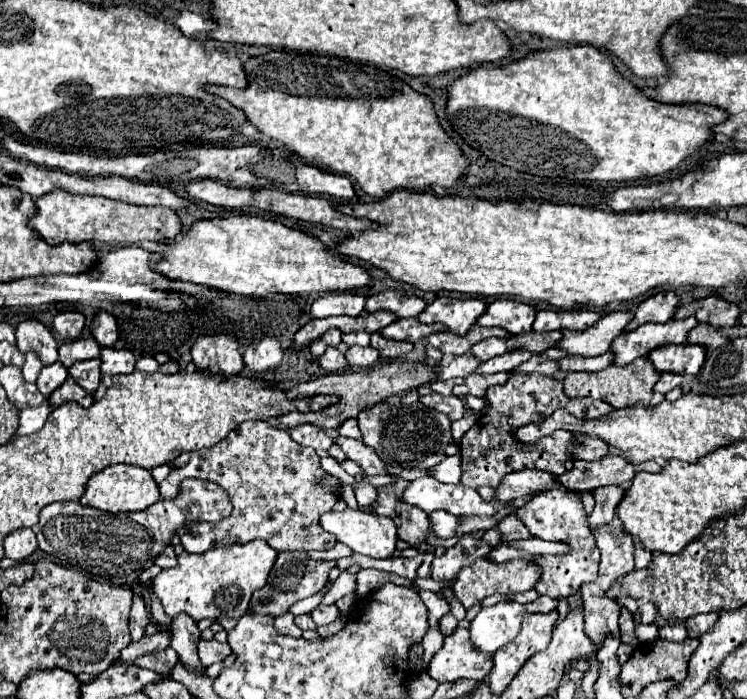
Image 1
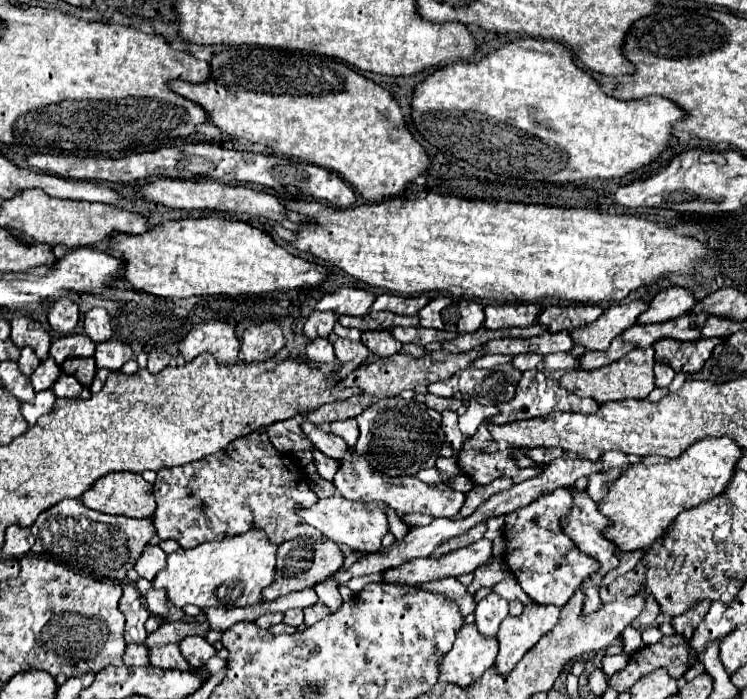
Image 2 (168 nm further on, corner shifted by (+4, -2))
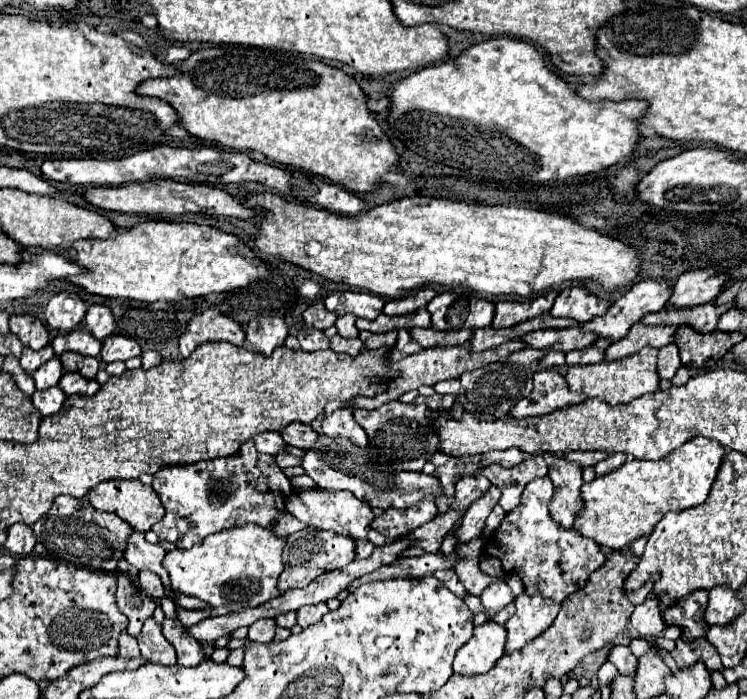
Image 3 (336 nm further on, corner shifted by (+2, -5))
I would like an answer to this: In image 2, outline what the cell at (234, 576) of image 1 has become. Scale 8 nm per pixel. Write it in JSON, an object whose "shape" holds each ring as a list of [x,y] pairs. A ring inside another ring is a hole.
{"shape":[[[262,530],[220,542],[204,542],[198,548],[168,554],[168,566],[154,578],[154,588],[162,588],[176,608],[194,604],[198,608],[234,608],[262,602],[262,590],[274,580],[276,544],[270,544]]]}

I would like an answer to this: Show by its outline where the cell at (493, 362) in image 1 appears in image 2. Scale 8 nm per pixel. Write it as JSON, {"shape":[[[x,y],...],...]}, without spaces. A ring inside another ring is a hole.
{"shape":[[[518,354],[510,360],[510,364],[524,372],[528,368],[538,368],[538,364],[542,364],[542,356],[540,354]]]}

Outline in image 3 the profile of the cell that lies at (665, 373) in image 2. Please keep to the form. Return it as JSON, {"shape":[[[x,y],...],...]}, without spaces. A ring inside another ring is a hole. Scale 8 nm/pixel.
{"shape":[[[670,343],[670,345],[660,349],[660,355],[658,355],[658,375],[660,375],[660,379],[672,379],[672,375],[676,373],[676,369],[680,365],[682,363],[680,363],[680,357],[678,357],[676,343]]]}

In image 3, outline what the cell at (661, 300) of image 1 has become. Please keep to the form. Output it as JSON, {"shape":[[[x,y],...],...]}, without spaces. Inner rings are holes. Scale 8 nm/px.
{"shape":[[[714,267],[686,271],[678,277],[674,285],[674,293],[666,307],[684,309],[684,307],[708,303],[720,295],[726,281],[728,281],[728,275]]]}

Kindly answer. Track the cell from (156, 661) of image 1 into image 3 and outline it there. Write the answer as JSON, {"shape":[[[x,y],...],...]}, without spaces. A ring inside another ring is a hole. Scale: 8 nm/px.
{"shape":[[[122,631],[118,637],[118,651],[122,657],[140,657],[140,649],[138,649],[136,639],[132,635],[128,635],[126,631]]]}

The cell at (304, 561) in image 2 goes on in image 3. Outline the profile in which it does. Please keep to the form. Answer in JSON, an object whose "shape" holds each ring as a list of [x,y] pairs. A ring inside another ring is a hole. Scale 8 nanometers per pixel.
{"shape":[[[306,527],[302,531],[296,531],[286,537],[284,557],[282,557],[286,567],[278,579],[278,589],[288,591],[294,587],[306,587],[322,573],[346,567],[350,561],[354,561],[354,557],[356,557],[356,545],[354,545],[354,539],[348,535],[324,531],[318,527]]]}

